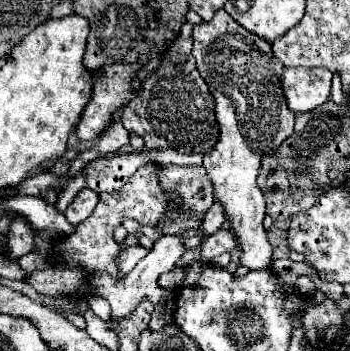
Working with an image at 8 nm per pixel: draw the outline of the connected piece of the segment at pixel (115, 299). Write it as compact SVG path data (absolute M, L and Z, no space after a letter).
M163 236L159 238L155 244L153 244L153 250L135 266L135 270L131 274L127 274L123 280L117 280L117 278L111 278L109 274L91 274L89 276L89 282L91 286L95 288L97 294L101 294L109 304L111 304L111 310L113 310L113 318L119 320L119 318L127 318L141 300L149 300L154 306L161 302L167 301L169 296L169 290L163 290L157 286L157 278L163 274L163 272L169 272L173 266L177 266L177 262L181 260L181 256L185 254L185 244L179 236Z

